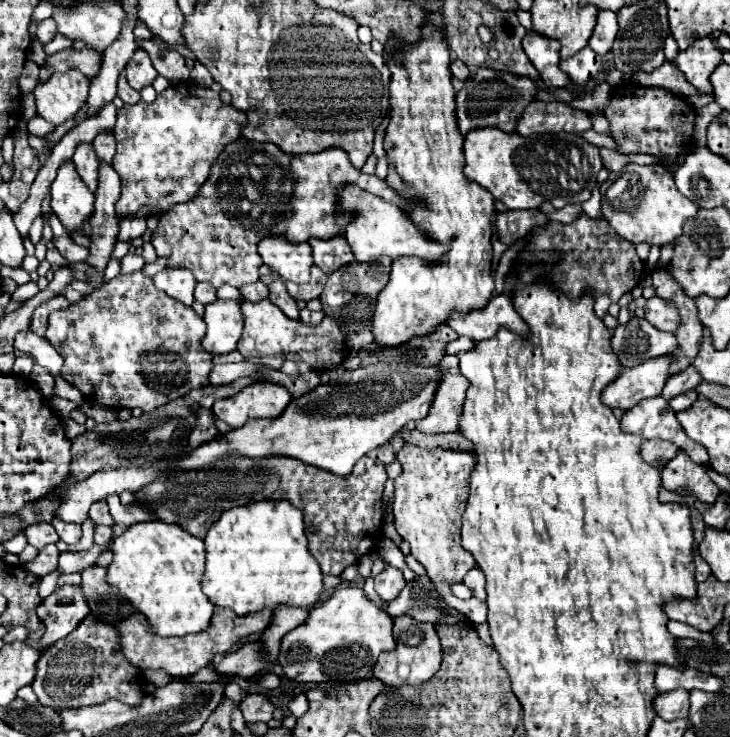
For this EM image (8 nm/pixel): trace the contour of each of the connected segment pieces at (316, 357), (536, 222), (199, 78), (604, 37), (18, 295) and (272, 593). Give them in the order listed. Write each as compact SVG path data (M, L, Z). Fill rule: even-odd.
M268 300L244 302L244 334L238 342L238 352L248 358L262 358L270 354L298 354L310 368L330 370L340 366L346 358L346 334L340 330L336 318L326 316L318 326L308 326L300 320L290 320Z
M508 210L500 212L496 218L496 228L500 234L500 240L506 246L512 246L516 240L522 240L530 234L534 226L544 226L548 222L548 216L542 210Z
M196 62L194 68L190 70L190 80L196 82L198 86L210 86L210 84L214 82L212 76L210 76L210 72L208 72L200 62Z
M602 10L598 12L598 22L594 28L594 34L588 42L588 46L596 52L596 54L606 54L612 48L612 42L616 40L618 34L618 22L616 22L616 14Z
M28 282L28 284L16 288L16 292L12 294L12 300L16 300L16 302L22 304L22 302L30 300L34 294L36 294L36 284L34 284L34 282Z
M252 502L226 510L206 536L206 570L202 592L214 606L230 608L238 616L276 606L314 608L322 592L322 572L308 552L302 512L290 502Z

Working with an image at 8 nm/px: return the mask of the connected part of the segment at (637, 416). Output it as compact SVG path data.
M656 396L656 398L648 398L642 404L638 404L636 408L630 408L624 412L622 416L622 430L630 432L630 434L638 434L644 440L668 440L672 444L678 446L678 450L686 452L692 462L696 464L708 464L708 452L698 444L692 442L680 422L676 422L676 414L670 408L668 400L664 396Z

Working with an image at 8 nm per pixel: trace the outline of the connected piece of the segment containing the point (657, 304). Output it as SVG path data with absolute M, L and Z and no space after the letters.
M654 296L650 300L646 300L646 306L644 306L644 318L656 326L656 330L664 330L664 332L674 332L678 328L678 322L680 322L680 316L676 312L676 308Z

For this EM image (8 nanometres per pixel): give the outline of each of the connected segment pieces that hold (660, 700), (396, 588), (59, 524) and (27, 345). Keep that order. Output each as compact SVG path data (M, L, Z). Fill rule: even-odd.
M678 688L678 690L674 690L674 692L660 694L660 696L654 700L654 710L656 710L658 716L662 716L664 720L688 718L690 692L684 690L684 688Z
M390 564L374 578L374 590L378 592L378 596L384 602L394 600L404 586L406 586L406 580L404 580L402 572Z
M54 520L52 522L52 526L56 528L56 532L58 532L58 536L60 536L60 540L64 540L66 544L76 544L80 538L82 538L82 528L80 528L80 524L70 524L70 522L64 522L64 520Z
M26 330L26 332L16 334L14 346L16 346L16 350L32 354L34 362L44 366L44 368L48 368L52 376L60 374L60 368L62 368L64 360L56 350L52 350L52 346L50 346L50 342L46 338L34 334L32 330Z

